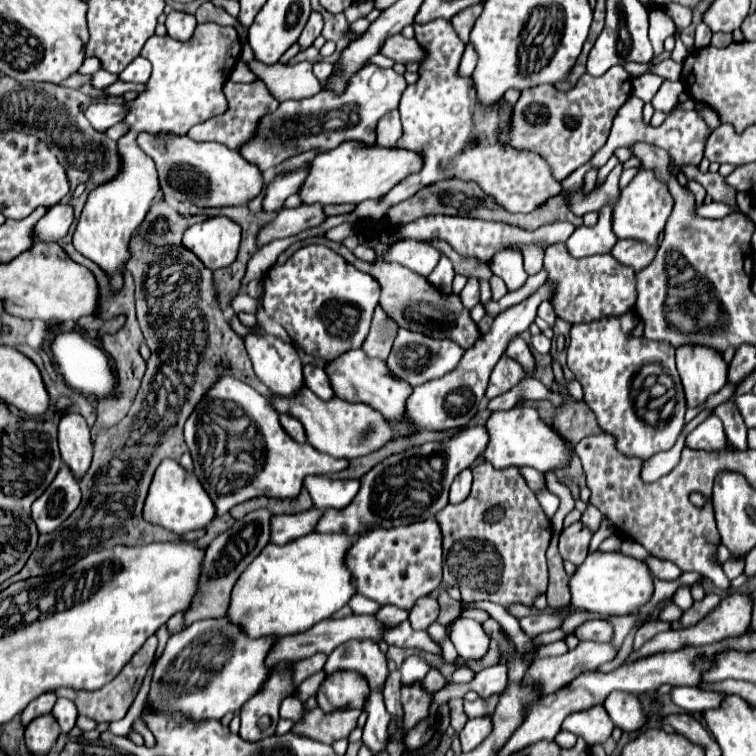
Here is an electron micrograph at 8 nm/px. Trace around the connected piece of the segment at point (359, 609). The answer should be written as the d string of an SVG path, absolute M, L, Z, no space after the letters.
M354 595L350 601L348 601L348 607L354 611L354 613L362 613L362 615L374 615L378 605L366 597L360 597L360 595Z

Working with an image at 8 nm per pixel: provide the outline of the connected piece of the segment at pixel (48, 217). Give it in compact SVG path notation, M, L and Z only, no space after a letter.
M58 203L48 209L48 213L34 225L34 243L54 243L60 241L74 219L74 209L68 203Z

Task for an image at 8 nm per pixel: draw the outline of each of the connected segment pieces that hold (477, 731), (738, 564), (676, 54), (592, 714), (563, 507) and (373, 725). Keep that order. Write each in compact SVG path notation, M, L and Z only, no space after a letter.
M476 717L476 719L468 719L466 727L460 733L460 743L462 743L462 751L474 751L488 735L492 733L492 719L490 717Z
M728 559L726 563L724 563L724 573L726 573L726 577L729 578L729 580L732 580L738 575L742 575L742 571L744 571L744 561L742 559Z
M678 28L675 30L674 37L675 47L674 51L672 51L672 59L674 59L674 61L678 61L678 63L682 63L682 61L684 61L684 57L686 57L688 53L686 53L686 47L684 47L684 43L682 43L681 39L679 38L680 30Z
M594 705L592 709L586 709L568 717L562 729L572 731L574 735L584 737L588 745L594 745L594 743L604 743L610 737L614 723L602 705Z
M553 471L545 473L548 490L557 495L560 500L560 506L555 516L551 520L551 527L554 532L555 529L562 528L563 519L565 516L575 508L575 501L572 498L569 488L558 481Z
M372 689L366 697L364 703L364 711L368 715L368 721L364 725L364 735L362 741L366 747L372 749L372 753L378 753L386 747L386 739L388 739L388 721L390 721L390 713L384 707L384 699L382 699L382 691Z

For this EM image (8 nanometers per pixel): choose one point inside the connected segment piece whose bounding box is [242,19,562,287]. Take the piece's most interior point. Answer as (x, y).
(442, 120)

